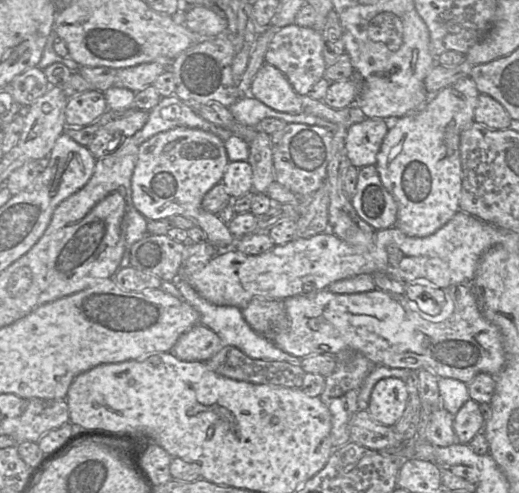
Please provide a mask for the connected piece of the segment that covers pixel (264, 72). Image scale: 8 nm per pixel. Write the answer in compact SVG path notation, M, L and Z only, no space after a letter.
M264 63L253 78L250 95L279 112L299 114L304 111L301 95L279 69L268 63Z

